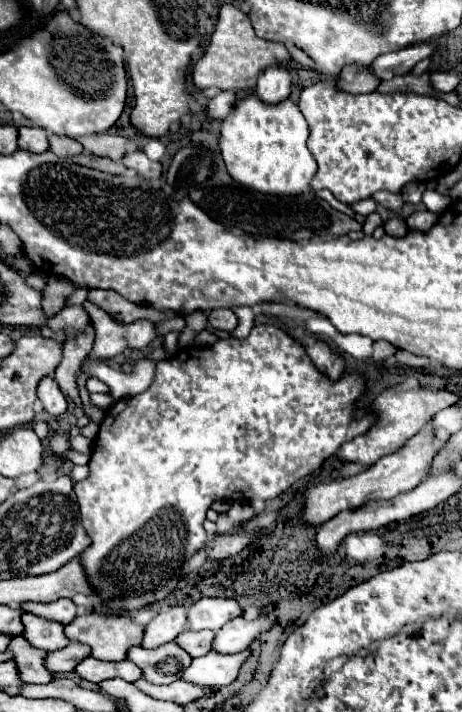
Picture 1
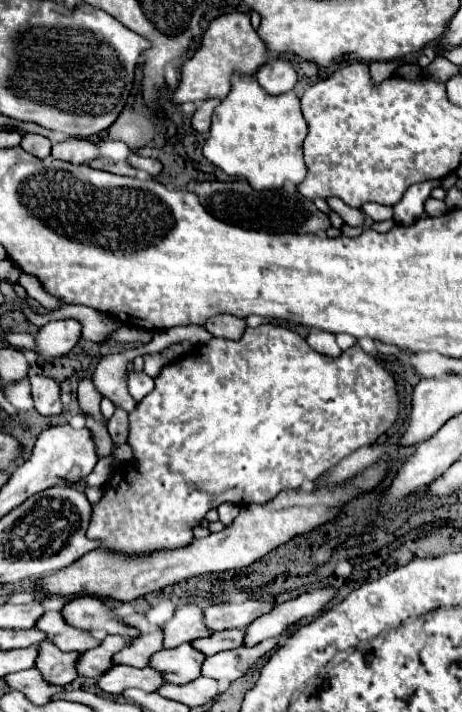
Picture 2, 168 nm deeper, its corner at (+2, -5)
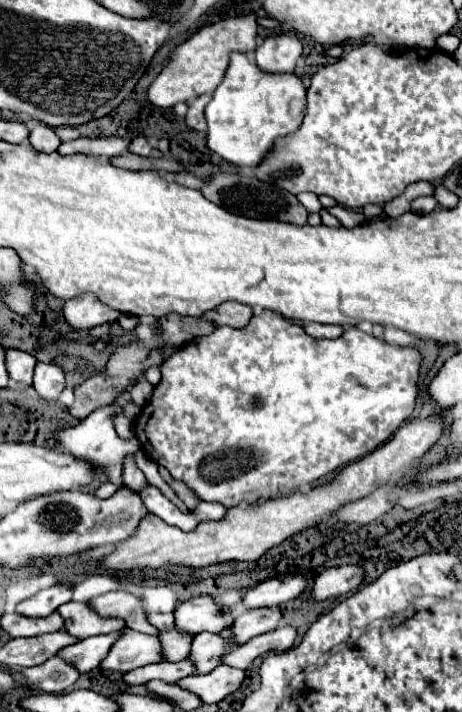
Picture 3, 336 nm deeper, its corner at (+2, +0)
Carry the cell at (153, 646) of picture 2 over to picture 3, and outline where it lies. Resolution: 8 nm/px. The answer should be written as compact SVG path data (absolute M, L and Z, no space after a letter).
M147 614L147 618L159 630L159 640L161 640L161 646L163 646L165 660L179 662L179 660L189 656L191 642L193 642L195 634L177 630L173 614Z

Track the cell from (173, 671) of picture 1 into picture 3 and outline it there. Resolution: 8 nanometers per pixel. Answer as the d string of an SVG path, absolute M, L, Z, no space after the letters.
M201 632L193 638L189 658L193 660L193 664L197 664L197 674L211 672L213 668L217 668L221 664L223 654L233 646L237 646L233 636L225 638L221 634Z

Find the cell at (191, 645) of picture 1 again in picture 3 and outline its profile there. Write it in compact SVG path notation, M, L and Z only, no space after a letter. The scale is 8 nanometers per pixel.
M257 608L243 612L235 624L229 628L229 632L235 636L239 644L249 642L251 638L271 632L281 624L281 610L279 608Z

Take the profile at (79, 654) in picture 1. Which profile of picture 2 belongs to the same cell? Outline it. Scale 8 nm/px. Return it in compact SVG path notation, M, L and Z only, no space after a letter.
M107 635L99 647L95 649L89 649L85 653L79 655L79 659L75 661L75 667L77 667L77 673L81 677L99 677L105 669L109 669L111 663L111 657L113 653L117 653L117 649L123 649L125 645L129 643L127 637L121 637L121 635Z

